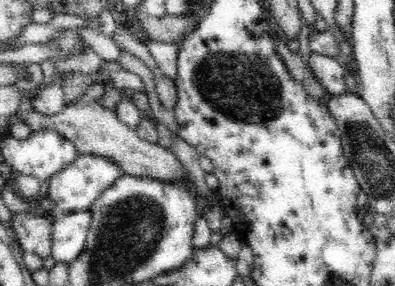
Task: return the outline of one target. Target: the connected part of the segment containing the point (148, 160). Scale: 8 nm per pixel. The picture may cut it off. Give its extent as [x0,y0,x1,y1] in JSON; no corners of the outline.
[17,84,194,192]

